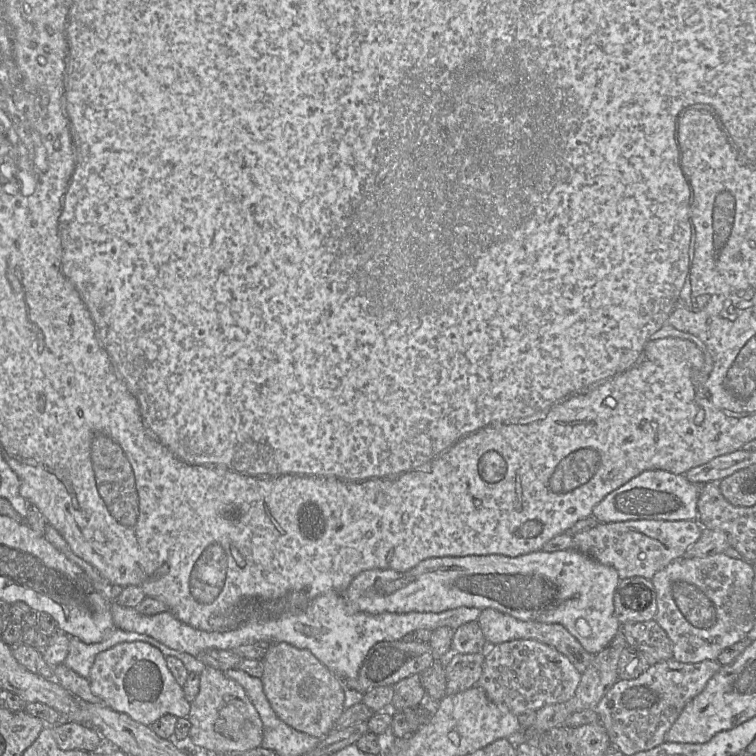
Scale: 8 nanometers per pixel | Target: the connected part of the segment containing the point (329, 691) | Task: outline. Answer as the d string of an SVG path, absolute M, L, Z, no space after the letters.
M285 642L272 643L262 658L263 691L276 715L287 725L310 736L323 738L330 733L348 706L350 693L343 681L322 664L310 651Z

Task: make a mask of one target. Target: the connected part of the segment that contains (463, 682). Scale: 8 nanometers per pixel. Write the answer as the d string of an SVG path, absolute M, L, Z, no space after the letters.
M452 652L446 659L446 694L456 694L477 685L483 669L485 653Z

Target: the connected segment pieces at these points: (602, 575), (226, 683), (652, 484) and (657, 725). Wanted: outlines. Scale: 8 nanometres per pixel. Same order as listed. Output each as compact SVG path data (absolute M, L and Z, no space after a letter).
M575 549L554 552L541 550L516 557L500 554L434 557L421 561L406 572L366 570L358 574L341 595L352 609L372 615L384 612L440 613L465 606L480 610L492 608L521 621L561 624L588 653L595 655L608 646L621 629L613 603L619 582L614 567L603 565Z
M206 666L199 674L200 688L195 699L190 702L187 719L191 723L188 736L190 747L200 747L217 754L233 754L261 747L263 725L260 716L245 690L225 672Z
M648 470L629 480L609 493L593 509L599 523L627 520L697 520L697 503L700 485L691 483L684 474L673 474L665 470Z
M672 658L650 665L635 679L618 679L594 708L611 744L624 755L633 755L666 742L666 733L684 707L703 691L720 668L716 660L683 663Z

